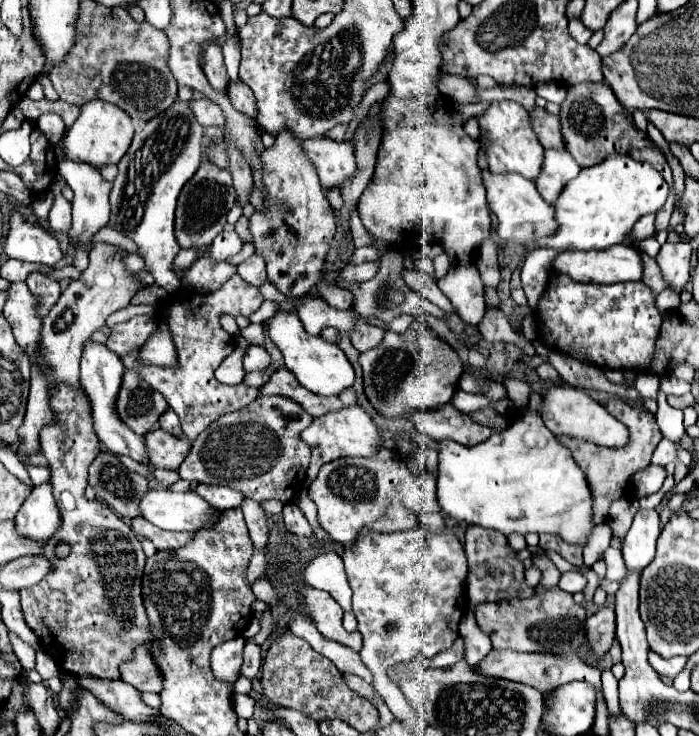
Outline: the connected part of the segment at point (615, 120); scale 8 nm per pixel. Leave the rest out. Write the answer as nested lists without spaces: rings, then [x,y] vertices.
[[[583,82],[567,88],[567,98],[561,104],[561,128],[567,152],[583,168],[603,162],[613,152],[629,154],[633,148],[647,146],[647,136],[635,128],[633,116],[623,110],[607,84]]]

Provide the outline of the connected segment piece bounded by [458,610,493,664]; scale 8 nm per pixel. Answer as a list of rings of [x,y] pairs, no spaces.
[[[471,610],[463,614],[458,630],[465,642],[465,662],[479,664],[493,650],[493,646],[491,646],[489,636],[483,634],[477,626],[474,617]]]

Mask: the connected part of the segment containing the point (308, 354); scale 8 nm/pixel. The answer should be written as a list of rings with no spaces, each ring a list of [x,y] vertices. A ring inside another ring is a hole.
[[[277,312],[269,320],[267,334],[277,344],[277,348],[283,352],[287,370],[295,374],[295,378],[299,380],[299,384],[303,388],[307,388],[319,396],[339,396],[343,390],[353,386],[355,372],[353,372],[353,366],[349,364],[347,356],[341,352],[341,348],[337,344],[327,344],[319,336],[309,336],[297,314]]]

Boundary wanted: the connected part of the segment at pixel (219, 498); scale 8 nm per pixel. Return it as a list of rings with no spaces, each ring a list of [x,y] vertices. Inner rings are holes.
[[[199,484],[195,490],[201,498],[205,498],[211,506],[219,508],[219,510],[229,510],[229,508],[241,508],[245,496],[235,490],[235,488],[227,488],[227,486],[211,486],[211,484]]]

